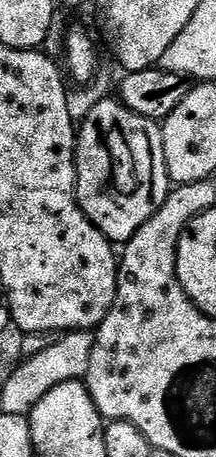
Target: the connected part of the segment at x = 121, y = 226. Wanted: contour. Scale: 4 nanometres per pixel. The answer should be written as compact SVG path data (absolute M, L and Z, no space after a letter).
M110 100L97 101L90 114L77 126L74 146L74 170L78 173L76 196L84 215L111 243L125 243L166 202L172 182L168 175L168 163L164 159L164 147L150 142L150 137L161 138L161 124L136 115L136 111L122 104L121 100Z

